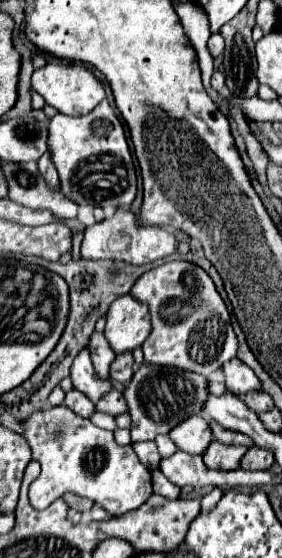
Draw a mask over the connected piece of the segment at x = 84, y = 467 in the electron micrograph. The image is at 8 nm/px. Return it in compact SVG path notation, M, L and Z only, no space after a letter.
M66 406L34 412L24 422L24 430L32 458L42 466L38 480L30 486L30 504L34 508L48 508L58 496L74 492L100 504L110 514L126 514L152 496L150 470L136 458L132 446L118 446L112 432L76 416Z

